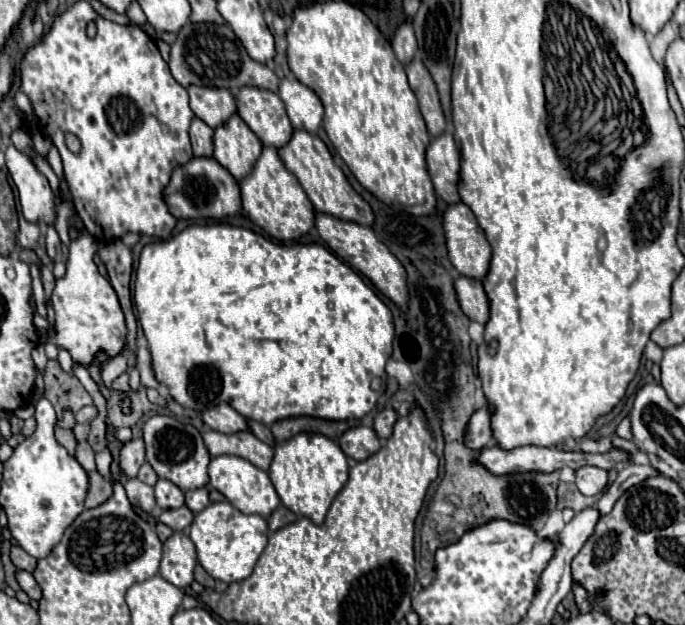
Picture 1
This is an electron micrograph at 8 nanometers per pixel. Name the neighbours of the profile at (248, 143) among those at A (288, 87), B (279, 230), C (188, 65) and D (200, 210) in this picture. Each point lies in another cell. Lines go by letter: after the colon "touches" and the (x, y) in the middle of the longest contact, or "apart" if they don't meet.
A: apart
B: touches (254, 165)
C: apart
D: touches (225, 168)

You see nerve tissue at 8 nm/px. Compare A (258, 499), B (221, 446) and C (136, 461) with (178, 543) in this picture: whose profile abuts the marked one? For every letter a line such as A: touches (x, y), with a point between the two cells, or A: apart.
A: apart
B: apart
C: apart

